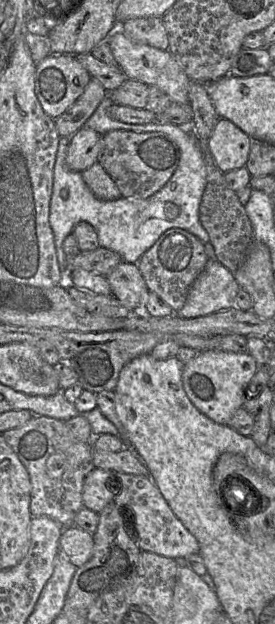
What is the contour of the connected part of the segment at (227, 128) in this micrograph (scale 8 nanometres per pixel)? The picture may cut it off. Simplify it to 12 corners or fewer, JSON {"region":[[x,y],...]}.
{"region":[[219,118],[207,147],[222,173],[244,167],[252,138]]}

